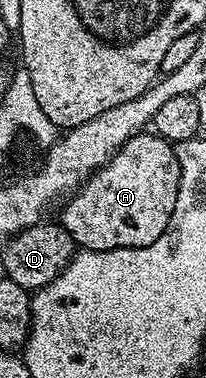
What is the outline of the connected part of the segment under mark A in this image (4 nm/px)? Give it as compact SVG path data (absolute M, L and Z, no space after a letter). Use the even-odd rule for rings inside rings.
M141 132L133 136L130 140L126 140L126 144L122 144L122 148L118 148L118 152L112 157L101 170L96 170L88 178L88 181L81 185L75 194L71 195L63 203L64 211L58 215L58 221L61 226L66 228L66 232L70 232L73 242L77 247L86 250L117 250L118 248L142 248L154 244L154 240L158 240L158 236L162 236L162 232L166 232L166 228L170 224L170 216L174 212L174 204L178 200L178 192L180 191L180 156L174 149L173 143L167 142L164 138L159 138L155 132Z

